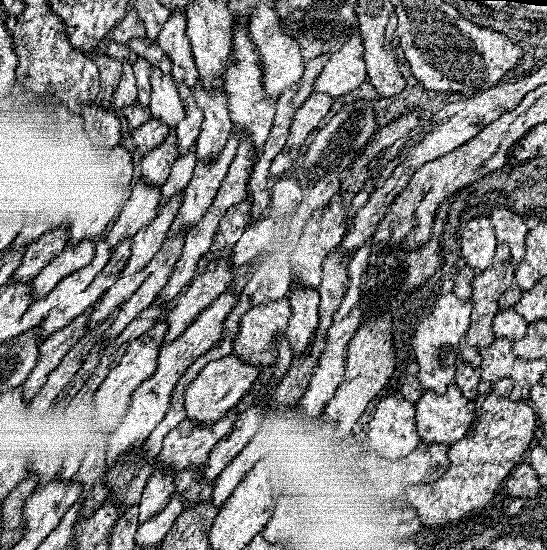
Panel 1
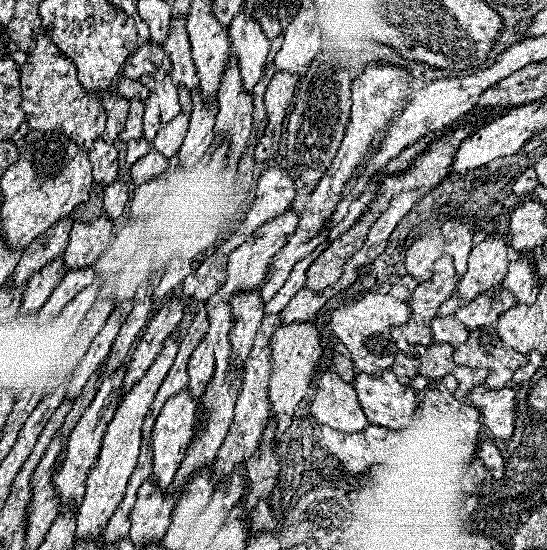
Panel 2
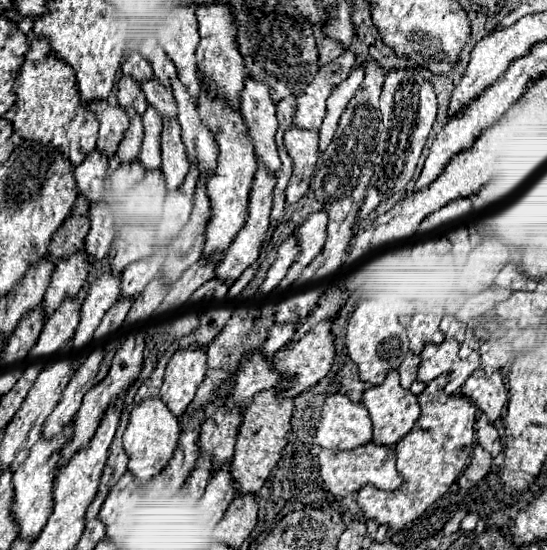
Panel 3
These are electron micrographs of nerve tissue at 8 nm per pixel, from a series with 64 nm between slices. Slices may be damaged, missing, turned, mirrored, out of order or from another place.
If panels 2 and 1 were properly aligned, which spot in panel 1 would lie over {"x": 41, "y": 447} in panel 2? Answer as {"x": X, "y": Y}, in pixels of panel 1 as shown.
{"x": 60, "y": 400}

